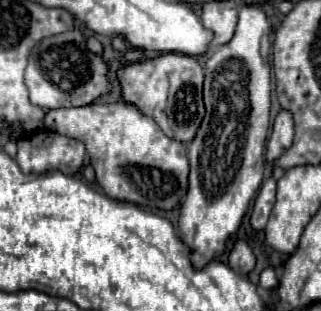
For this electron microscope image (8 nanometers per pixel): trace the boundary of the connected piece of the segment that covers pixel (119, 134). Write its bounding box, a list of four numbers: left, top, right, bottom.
[44,59,190,209]

